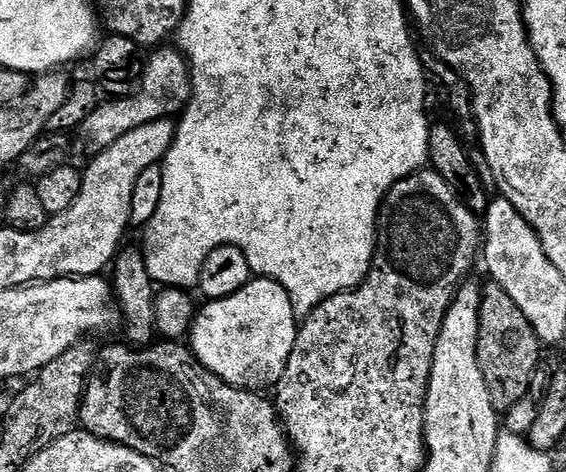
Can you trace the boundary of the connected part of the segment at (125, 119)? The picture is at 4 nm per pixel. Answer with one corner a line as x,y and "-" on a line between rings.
173,44
162,45
150,54
153,55
150,58
148,55
143,62
143,81
132,94
98,101
95,112
91,112
87,120
83,120
79,135
81,134
81,142
89,156
103,153
107,148
111,148
111,144
115,144
115,140
127,136
127,132
140,128
142,124
180,115
189,105
193,95
193,71
184,54

